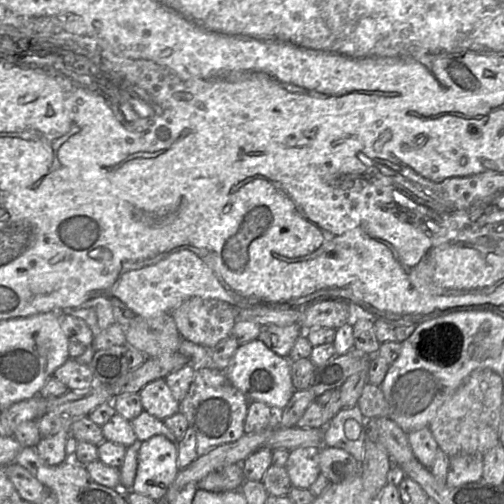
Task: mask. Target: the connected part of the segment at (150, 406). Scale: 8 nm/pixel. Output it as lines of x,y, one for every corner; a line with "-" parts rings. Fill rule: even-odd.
157,379
139,392
144,411
155,418
164,421
180,410
180,402
172,395
164,379

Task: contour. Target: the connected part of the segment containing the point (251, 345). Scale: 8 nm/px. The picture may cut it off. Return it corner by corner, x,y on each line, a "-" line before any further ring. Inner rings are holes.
256,338
238,347
224,372
231,384
250,401
265,403
274,412
281,412
287,406
295,391
290,363
289,358
277,355

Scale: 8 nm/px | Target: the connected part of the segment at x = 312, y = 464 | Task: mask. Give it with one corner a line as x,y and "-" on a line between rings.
298,447
289,450
285,468
294,488
309,489
320,475
317,447

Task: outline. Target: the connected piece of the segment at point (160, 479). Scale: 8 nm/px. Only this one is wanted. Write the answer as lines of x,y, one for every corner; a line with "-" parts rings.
154,436
140,443
131,491
161,501
180,472
177,443

